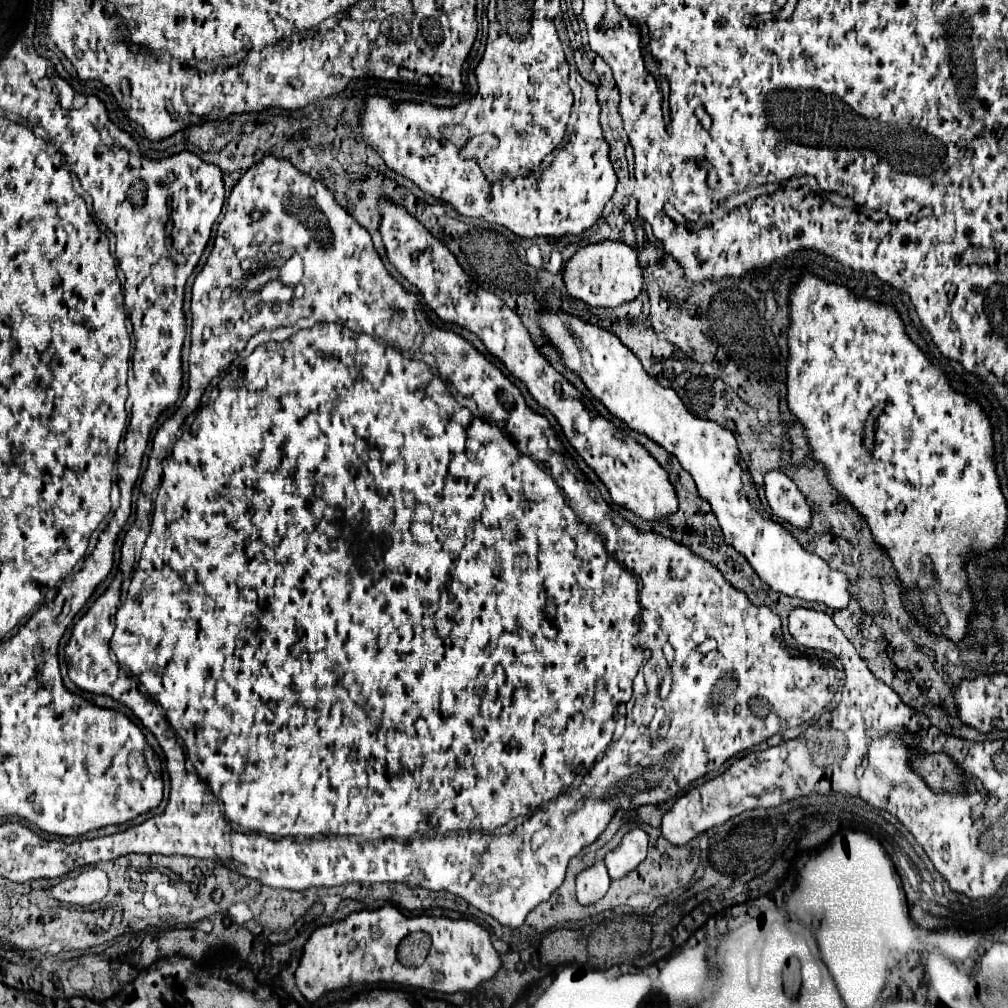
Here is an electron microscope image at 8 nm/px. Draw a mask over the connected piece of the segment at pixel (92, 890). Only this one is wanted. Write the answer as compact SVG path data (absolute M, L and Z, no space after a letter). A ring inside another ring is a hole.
M89 868L77 878L67 878L53 888L53 896L63 902L91 906L99 904L109 892L107 874L99 868Z

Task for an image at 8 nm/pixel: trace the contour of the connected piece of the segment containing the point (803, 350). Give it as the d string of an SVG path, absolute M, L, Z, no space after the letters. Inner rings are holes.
M803 274L803 278L797 282L797 286L791 292L791 328L787 332L789 336L789 368L787 368L787 402L791 412L797 416L797 420L805 426L813 456L817 462L821 462L827 468L831 484L837 488L839 496L849 500L869 522L869 528L873 532L873 538L889 550L889 556L893 560L893 566L899 574L899 580L909 586L915 584L921 578L923 572L923 560L925 556L931 558L937 570L937 578L941 580L943 586L943 598L941 598L941 616L935 616L935 622L931 624L931 630L935 634L947 636L951 640L961 640L965 636L965 626L967 626L967 616L973 612L973 600L967 590L967 576L963 572L963 562L973 556L979 550L991 550L993 546L1001 544L1001 538L1005 534L1007 526L1007 504L1005 498L999 490L999 480L995 474L995 462L993 462L993 440L991 440L991 424L989 418L983 414L983 410L963 394L957 394L949 388L949 380L943 376L943 372L935 366L929 364L925 354L907 338L903 330L903 322L899 314L895 312L893 306L889 304L877 304L869 300L855 298L849 294L843 286L837 284L827 284L815 276ZM885 404L885 412L877 420L875 428L875 444L873 450L867 450L863 440L865 440L865 424L869 418L869 412L877 406Z

